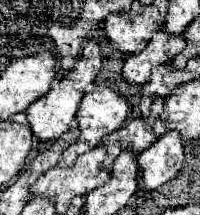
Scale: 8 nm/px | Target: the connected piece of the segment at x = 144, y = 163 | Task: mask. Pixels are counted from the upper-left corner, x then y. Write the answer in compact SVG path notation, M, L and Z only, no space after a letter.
M169 132L153 142L151 148L139 154L139 188L155 190L177 176L183 164L183 142L177 132Z

